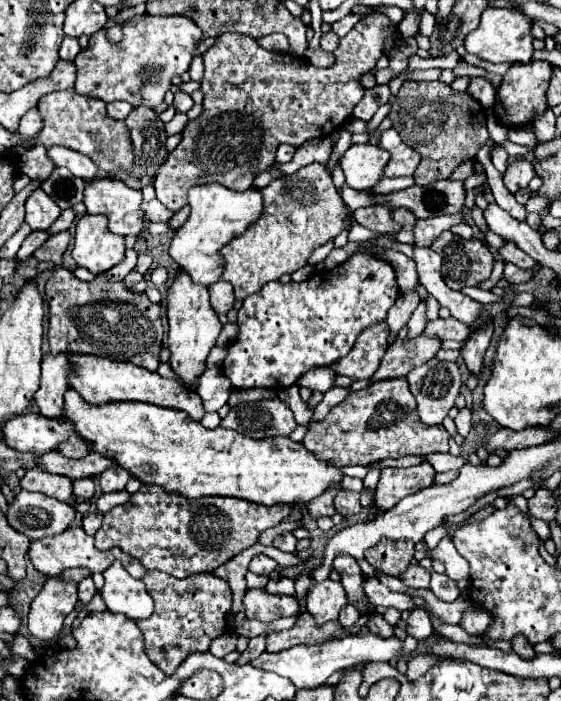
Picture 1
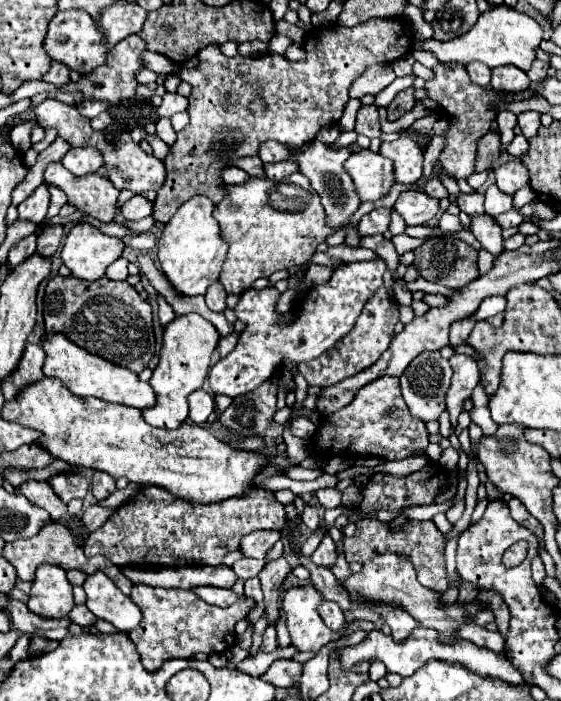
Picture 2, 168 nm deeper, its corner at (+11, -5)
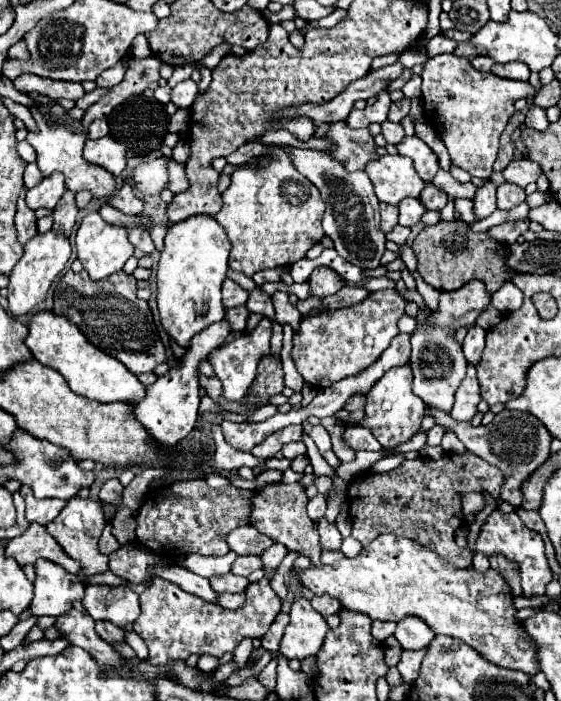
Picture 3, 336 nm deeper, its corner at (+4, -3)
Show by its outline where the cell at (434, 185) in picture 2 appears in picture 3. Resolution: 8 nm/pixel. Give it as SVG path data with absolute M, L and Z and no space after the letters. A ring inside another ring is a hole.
M431 182L423 188L419 200L427 210L443 210L447 204L447 196L443 194L443 190L435 190L435 186L431 186Z

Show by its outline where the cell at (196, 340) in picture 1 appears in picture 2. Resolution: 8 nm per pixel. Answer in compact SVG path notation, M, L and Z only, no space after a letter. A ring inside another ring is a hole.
M186 314L176 316L166 328L164 328L164 344L160 350L160 362L150 378L150 386L156 392L156 406L144 410L144 420L150 426L174 430L188 418L188 402L186 396L200 388L208 368L210 368L210 356L218 344L220 334L208 320L204 320L200 314Z

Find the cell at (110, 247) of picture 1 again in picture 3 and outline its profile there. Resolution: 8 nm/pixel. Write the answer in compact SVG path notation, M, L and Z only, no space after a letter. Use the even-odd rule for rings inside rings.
M97 212L83 216L79 230L77 230L77 258L81 260L83 268L89 272L93 280L103 280L123 268L123 264L133 256L133 246L127 238L127 230L123 226L115 226L105 222Z

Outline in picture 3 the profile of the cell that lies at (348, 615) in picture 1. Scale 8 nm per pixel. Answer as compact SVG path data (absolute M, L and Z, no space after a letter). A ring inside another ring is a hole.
M315 596L313 600L311 600L311 604L313 604L313 608L319 612L319 614L323 614L323 616L329 616L329 614L337 614L337 610L341 608L341 604L335 600L335 598L331 598L331 596Z

